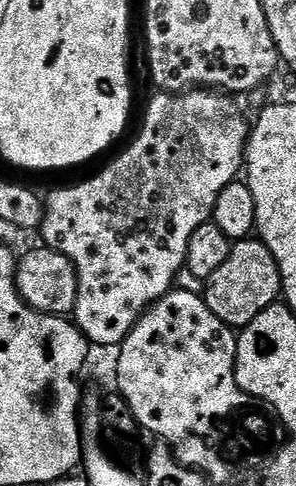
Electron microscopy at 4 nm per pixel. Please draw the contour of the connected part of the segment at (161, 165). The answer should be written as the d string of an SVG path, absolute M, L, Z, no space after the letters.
M193 89L185 91L179 95L176 93L156 93L149 101L148 108L144 111L144 124L140 127L140 132L136 135L136 140L113 161L109 167L104 167L93 179L88 179L85 183L76 183L73 187L60 187L44 203L44 222L40 224L39 234L44 234L43 246L53 247L58 253L70 257L70 261L76 270L78 277L78 301L74 312L74 322L80 328L89 344L100 347L119 348L124 338L134 329L134 325L141 319L152 304L160 300L163 295L173 290L176 278L180 272L185 270L186 249L190 249L190 237L194 237L194 232L209 222L212 217L212 210L218 201L218 193L226 189L226 185L237 182L236 175L245 170L246 156L248 153L248 137L250 134L250 123L244 120L244 115L240 112L240 107L235 98L227 94L213 91L211 89Z

